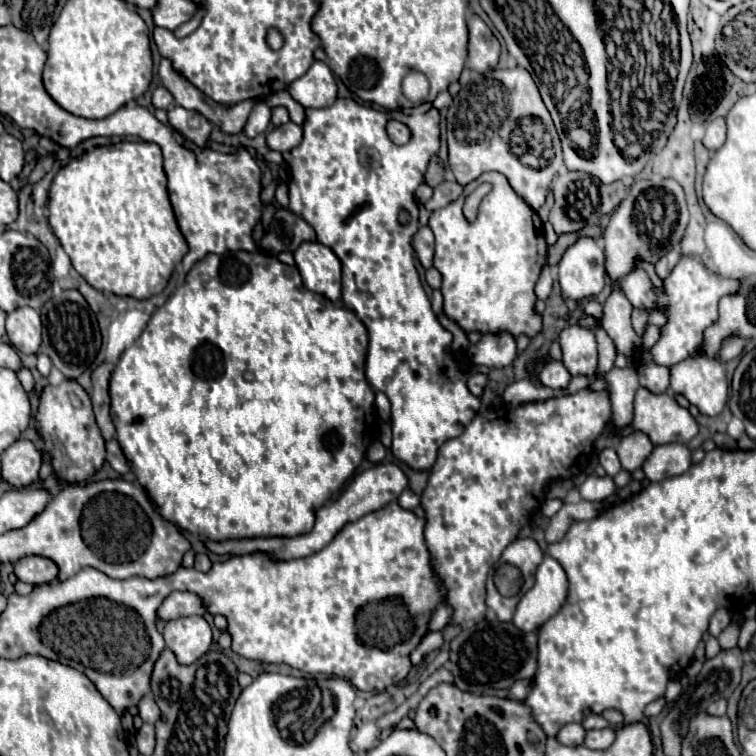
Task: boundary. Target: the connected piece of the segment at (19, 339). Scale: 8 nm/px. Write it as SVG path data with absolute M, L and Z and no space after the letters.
M30 306L10 312L6 318L6 334L16 350L24 354L36 354L42 342L40 314Z

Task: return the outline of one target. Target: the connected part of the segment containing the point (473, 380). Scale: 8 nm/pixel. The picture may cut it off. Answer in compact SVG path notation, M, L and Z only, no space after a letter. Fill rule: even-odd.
M474 372L474 374L468 378L468 382L466 382L468 390L470 390L474 396L480 396L480 394L482 394L484 384L486 384L486 376L484 376L484 374L476 374L476 372Z

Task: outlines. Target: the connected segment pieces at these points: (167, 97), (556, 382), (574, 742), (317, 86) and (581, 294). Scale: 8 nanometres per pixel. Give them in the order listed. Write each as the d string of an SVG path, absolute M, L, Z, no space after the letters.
M158 86L158 88L152 92L152 104L154 104L154 108L168 110L168 108L174 104L174 98L172 98L172 94L170 94L164 86Z
M552 360L552 362L548 362L548 364L544 366L544 370L540 372L538 380L540 380L544 386L552 388L552 390L560 390L560 388L566 388L566 386L570 384L572 374L568 374L568 370L566 370L566 366L564 366L562 362Z
M566 724L558 734L558 742L566 744L566 746L582 746L584 744L584 736L586 736L586 730L582 724Z
M314 62L308 72L288 86L290 96L304 108L324 108L336 100L336 80L324 62Z
M578 238L578 242L564 252L558 264L558 280L560 280L562 296L572 300L584 300L588 296L596 296L604 288L604 282L606 282L604 252L594 238Z

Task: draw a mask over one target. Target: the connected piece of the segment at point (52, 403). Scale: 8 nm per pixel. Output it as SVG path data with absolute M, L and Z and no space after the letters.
M64 378L58 386L46 384L38 396L38 412L36 412L36 432L44 440L42 454L50 456L52 470L62 484L86 482L98 470L102 470L106 462L104 438L94 422L92 404L88 392L70 378Z

